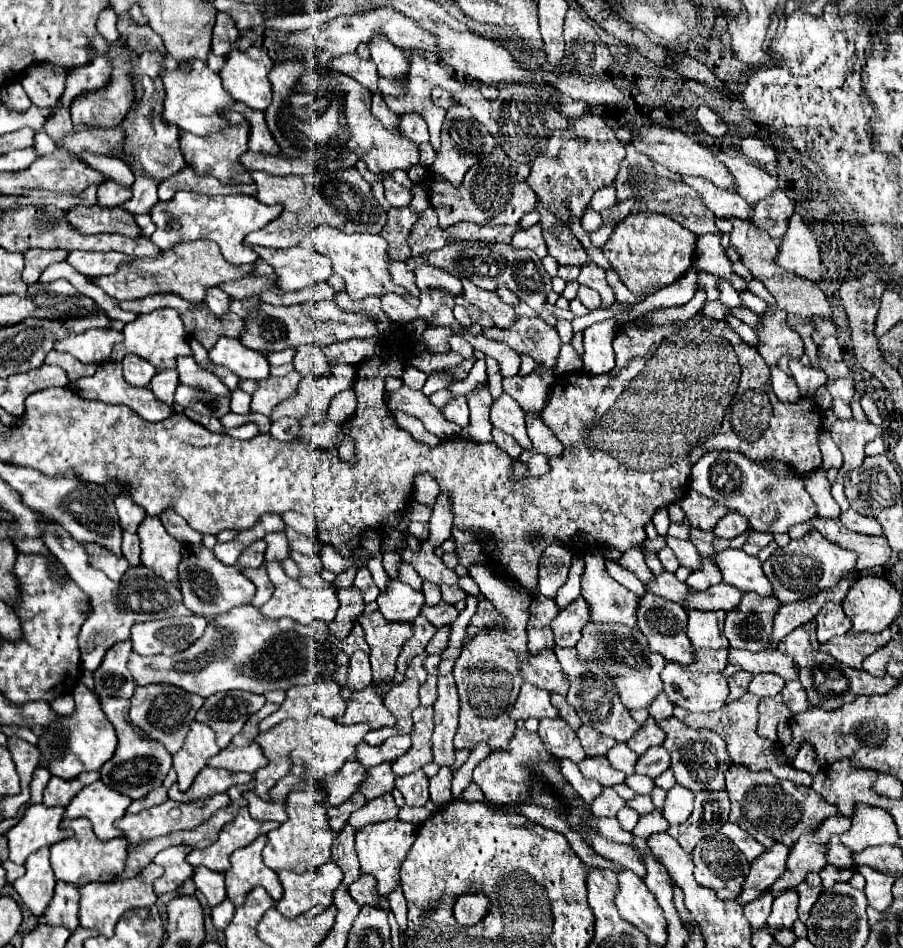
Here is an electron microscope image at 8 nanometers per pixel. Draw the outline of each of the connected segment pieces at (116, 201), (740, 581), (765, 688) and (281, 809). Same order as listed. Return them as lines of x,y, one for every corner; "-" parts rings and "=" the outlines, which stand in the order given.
106,180
102,186
98,186
98,206
116,208
122,206
132,198
132,192
120,188
114,180
=
724,550
716,554
716,558
726,584
732,584
744,592
774,596
772,584
764,576
762,562
756,556
748,556
744,550
=
756,674
750,682
750,692
756,696
776,696
784,688
786,680
782,680
778,674
=
286,774
282,780
278,780
274,790
270,790
272,802
264,802
254,792
244,792
244,798
250,802
252,818
284,822
288,818
288,814
286,814
286,796
290,794
290,790
296,790
300,786
302,786
302,778
300,776

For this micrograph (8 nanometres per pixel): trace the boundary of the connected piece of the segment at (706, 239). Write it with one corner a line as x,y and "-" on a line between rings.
702,234
702,236
698,236
694,268
700,270
700,272
710,272
710,274
714,274
714,276
718,276
718,278
730,280
730,284
732,284
738,292
746,290
746,280
732,272
730,258
728,258
726,252
722,250
722,246
720,246
720,236
716,236
716,234

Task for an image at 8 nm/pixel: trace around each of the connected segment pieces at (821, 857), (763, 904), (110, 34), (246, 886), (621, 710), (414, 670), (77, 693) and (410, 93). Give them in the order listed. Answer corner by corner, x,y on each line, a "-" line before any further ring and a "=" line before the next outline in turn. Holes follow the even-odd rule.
836,814
836,816
826,818
818,826
818,830
814,830
810,834
802,834
790,852
786,872
782,874
782,878
778,882
774,882
770,892
774,896
778,896
782,890
804,882
808,872
820,872
822,866
828,864
826,862
826,846
828,846
830,836
832,834
840,836
848,828
850,828
850,818
=
762,894
760,898
756,898
744,906
744,916
752,924
752,930
760,930
762,926
766,926
766,918
770,916
772,900
774,900
772,894
=
114,8
102,10
102,14
98,18
98,32
102,34
104,40
120,40
120,32
116,30
116,22
118,22
118,14
114,12
=
258,836
252,844
236,850
230,856
232,868
226,872
226,892
236,906
242,906
246,894
256,886
264,886
268,894
274,898
274,902
282,898
280,882
286,882
286,870
280,870
276,874
262,862
262,848
266,846
266,842
266,836
=
554,648
554,652
570,680
570,692
566,700
576,708
578,716
582,718
582,724
588,724
598,732
612,736
618,742
626,742
628,738
632,738
634,732
640,728
640,724
630,716
626,706
622,706
614,682
606,676
606,672
598,666
598,662
582,662
578,654
574,654
574,648
=
422,652
422,654
418,654
418,656
414,656
412,658
412,662
410,662
410,668
406,670
406,676
414,676
414,678
418,678
420,682
424,682
426,680
426,670
424,670
424,662
426,662
426,658
428,658
428,654
426,652
=
76,684
72,690
74,696
74,712
68,716
58,716
50,726
44,728
38,740
38,750
40,750
40,766
44,766
52,776
72,780
80,772
86,770
100,770
104,762
108,762
114,756
118,738
114,732
114,726
102,712
100,700
96,694
86,688
84,684
-
76,734
104,734
104,736
76,736
=
412,58
410,62
412,62
412,72
410,72
410,78
406,80
404,88
398,88
394,82
390,82
386,78
380,78
380,80
378,80
378,90
382,92
382,98
384,98
386,106
388,106
394,114
406,114
406,112
416,112
416,114
420,114
420,116
426,120
426,124
428,124
430,144
432,144
434,148
438,148
438,146
440,146
440,126
442,126
442,122
444,122
444,114
446,114
446,112
430,102
430,90
432,90
434,86
440,86
440,88
446,88
448,92
458,92
458,90
462,90
468,82
456,80
454,74
452,74
450,70
446,70
446,66
440,66
438,62
430,62
430,60
426,60
426,58

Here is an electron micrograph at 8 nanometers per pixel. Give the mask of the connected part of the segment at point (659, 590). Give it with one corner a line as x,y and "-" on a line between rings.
662,572
662,574
654,576
644,588
646,588
646,592
654,592
656,596
662,596
666,600
680,602
680,604
684,604
686,594
688,594
686,584
678,582
678,578
670,572

